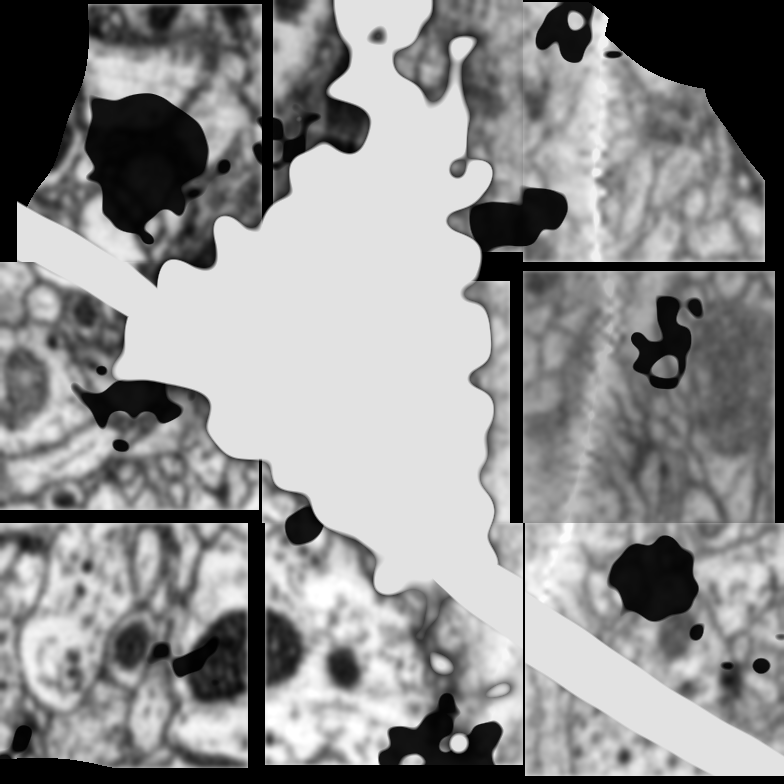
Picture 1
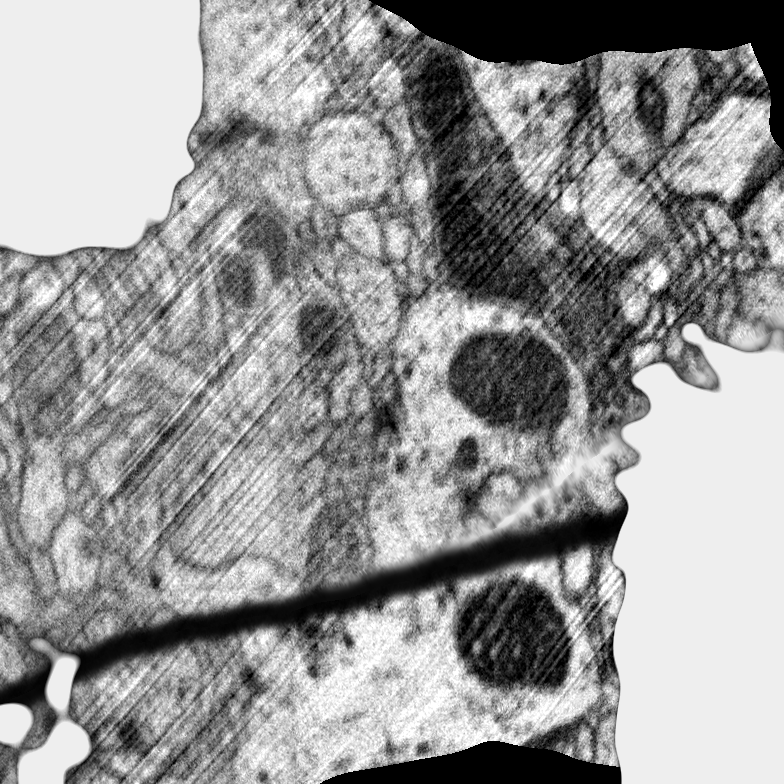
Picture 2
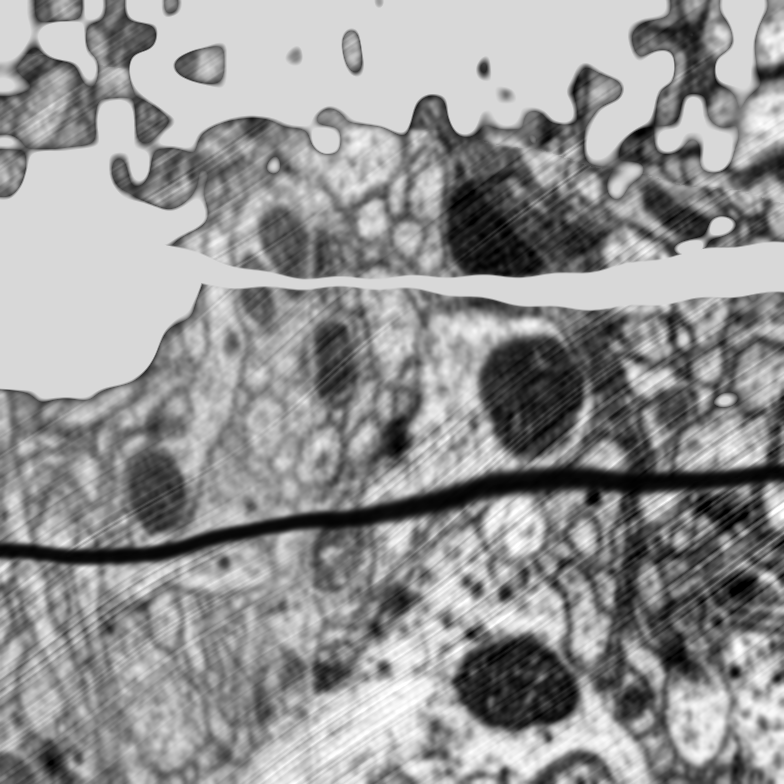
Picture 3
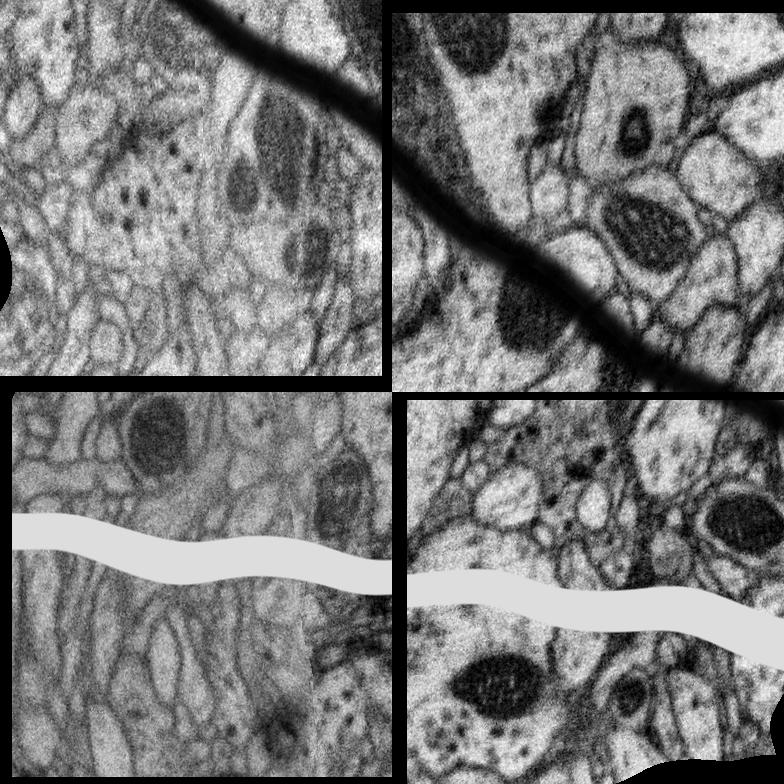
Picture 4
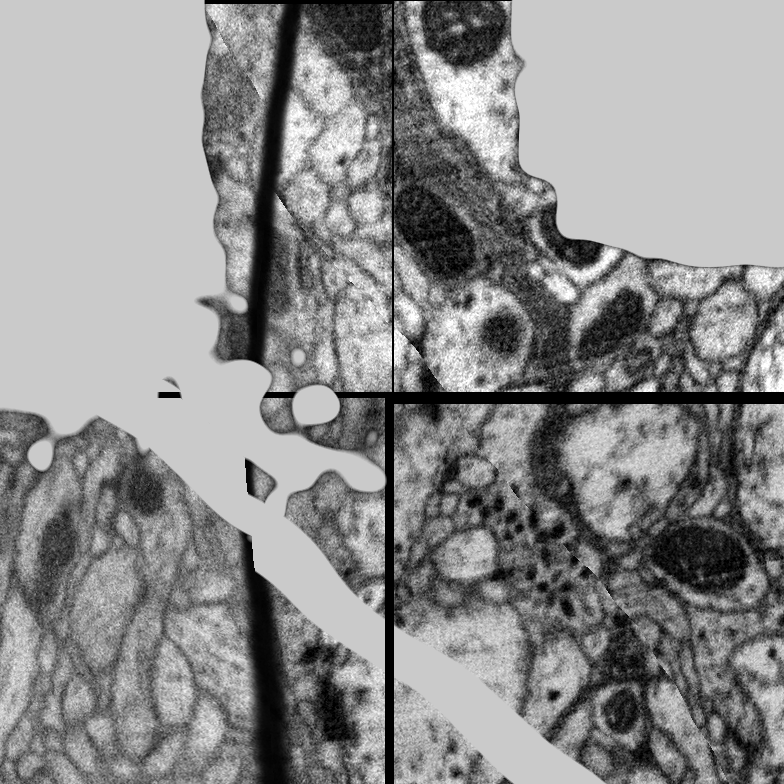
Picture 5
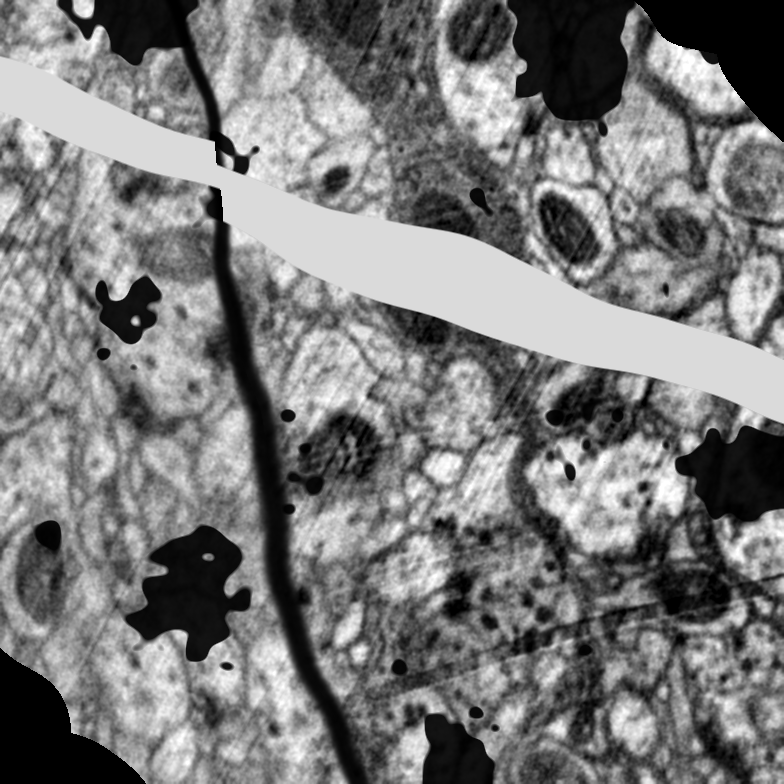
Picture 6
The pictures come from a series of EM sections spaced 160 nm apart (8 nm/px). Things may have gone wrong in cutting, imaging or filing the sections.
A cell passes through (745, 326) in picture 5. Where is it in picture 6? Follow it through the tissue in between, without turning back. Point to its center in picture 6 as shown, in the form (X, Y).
(683, 396)

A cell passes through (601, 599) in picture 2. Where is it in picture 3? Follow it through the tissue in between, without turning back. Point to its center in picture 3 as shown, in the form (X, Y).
(653, 667)

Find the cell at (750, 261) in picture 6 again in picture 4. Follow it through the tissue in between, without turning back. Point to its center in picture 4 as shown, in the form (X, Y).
(762, 234)

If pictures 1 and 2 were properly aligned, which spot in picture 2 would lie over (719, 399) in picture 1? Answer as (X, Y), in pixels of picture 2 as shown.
(58, 386)

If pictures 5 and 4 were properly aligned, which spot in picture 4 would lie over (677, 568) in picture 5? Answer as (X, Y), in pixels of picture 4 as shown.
(708, 532)

